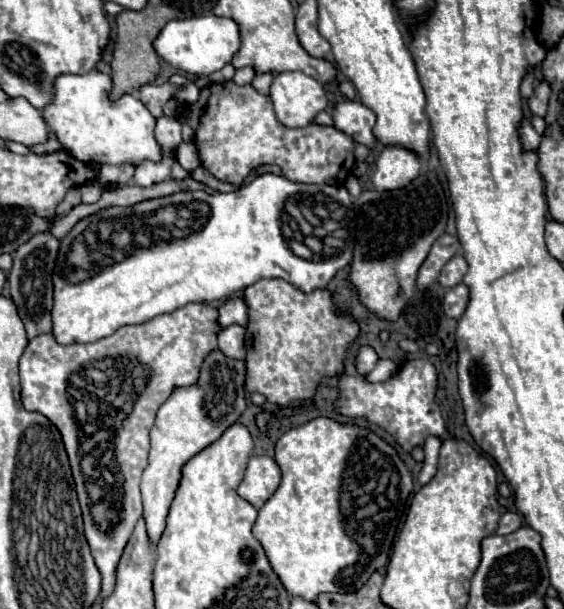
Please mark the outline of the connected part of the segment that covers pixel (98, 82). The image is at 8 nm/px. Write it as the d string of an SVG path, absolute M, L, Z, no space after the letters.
M100 71L86 75L60 75L56 79L54 101L44 109L44 119L64 149L82 163L98 161L110 165L140 163L162 159L162 149L154 139L154 117L132 95L122 95L118 101L110 101L110 77Z

